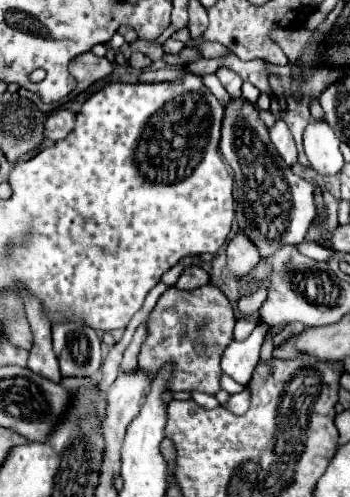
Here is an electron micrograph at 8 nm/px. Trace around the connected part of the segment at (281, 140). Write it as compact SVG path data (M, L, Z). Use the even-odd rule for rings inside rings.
M275 113L277 121L273 123L273 129L269 129L269 135L271 135L271 141L273 145L277 147L279 155L285 159L287 165L293 165L297 161L297 147L295 147L295 141L291 137L291 131L287 127L287 123L283 121L281 113Z

